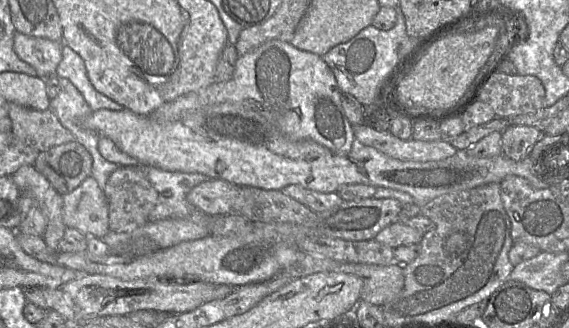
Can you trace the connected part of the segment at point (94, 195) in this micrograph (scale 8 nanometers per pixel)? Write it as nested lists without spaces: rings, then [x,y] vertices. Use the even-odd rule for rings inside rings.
[[[91,175],[76,189],[63,195],[62,218],[66,227],[77,229],[86,236],[101,238],[110,231],[107,200],[103,190]]]

